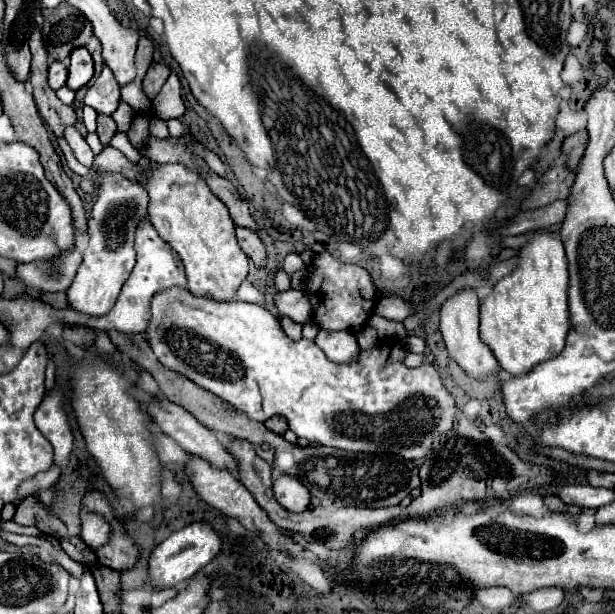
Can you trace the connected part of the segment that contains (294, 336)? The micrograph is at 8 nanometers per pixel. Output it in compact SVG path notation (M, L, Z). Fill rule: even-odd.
M282 318L280 320L280 326L284 330L284 334L290 338L290 340L300 340L302 338L302 326L296 324L296 322L290 320L290 318Z

